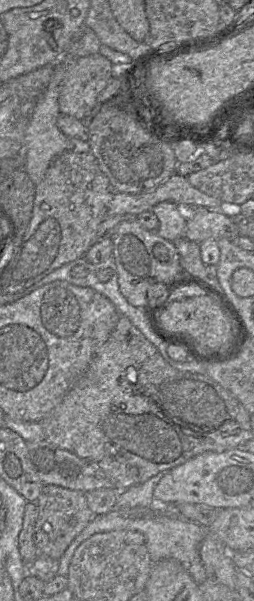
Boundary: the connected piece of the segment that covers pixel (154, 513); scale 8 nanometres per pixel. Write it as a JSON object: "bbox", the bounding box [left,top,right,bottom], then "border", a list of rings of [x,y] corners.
{"bbox":[82,504,208,585],"border":[[[156,504],[150,508],[117,509],[95,515],[82,531],[83,536],[114,530],[138,531],[145,537],[146,548],[153,563],[163,559],[175,559],[189,572],[199,585],[206,578],[206,571],[199,554],[199,545],[208,534],[207,527],[182,517],[174,504]]]}

